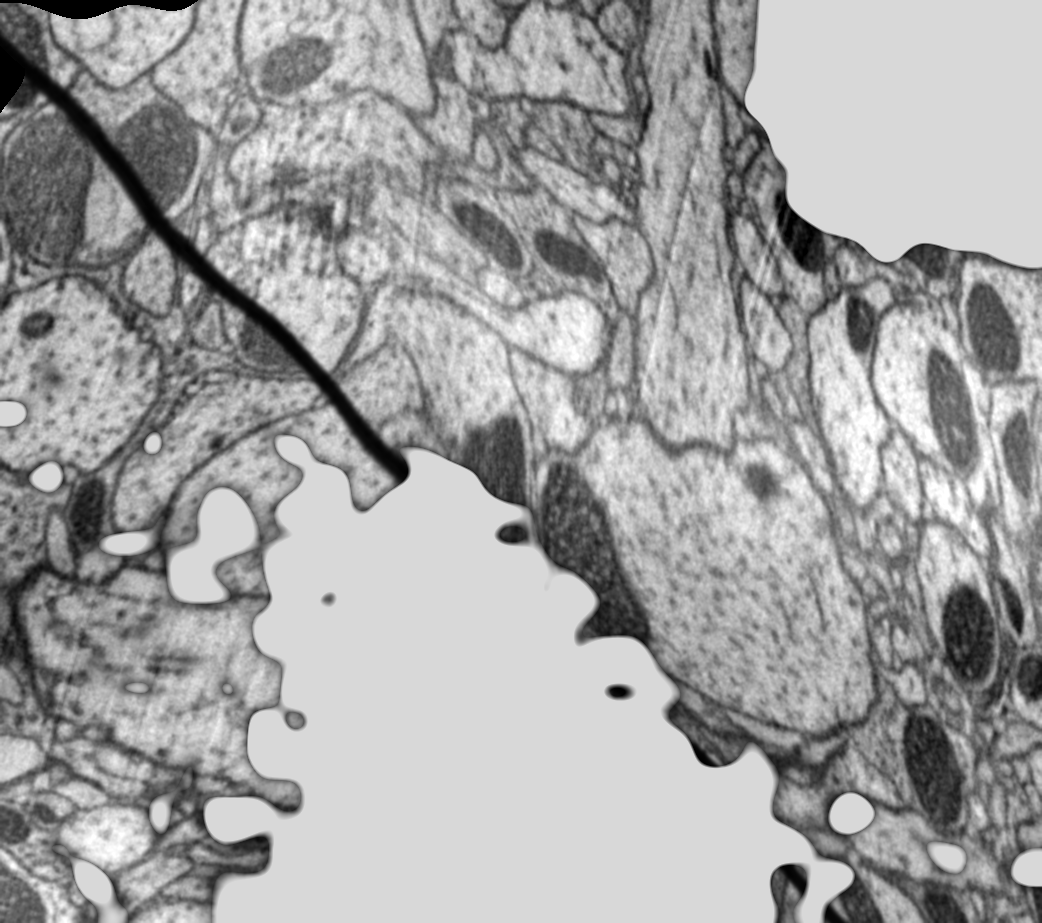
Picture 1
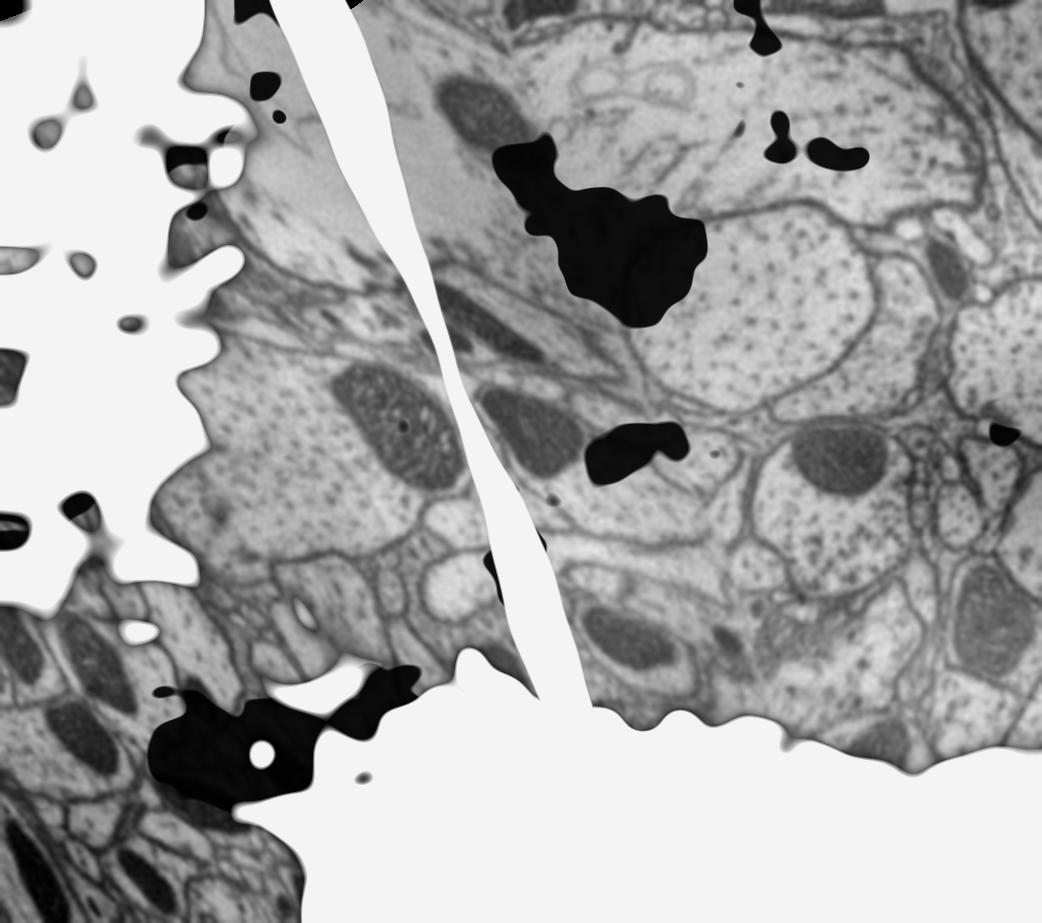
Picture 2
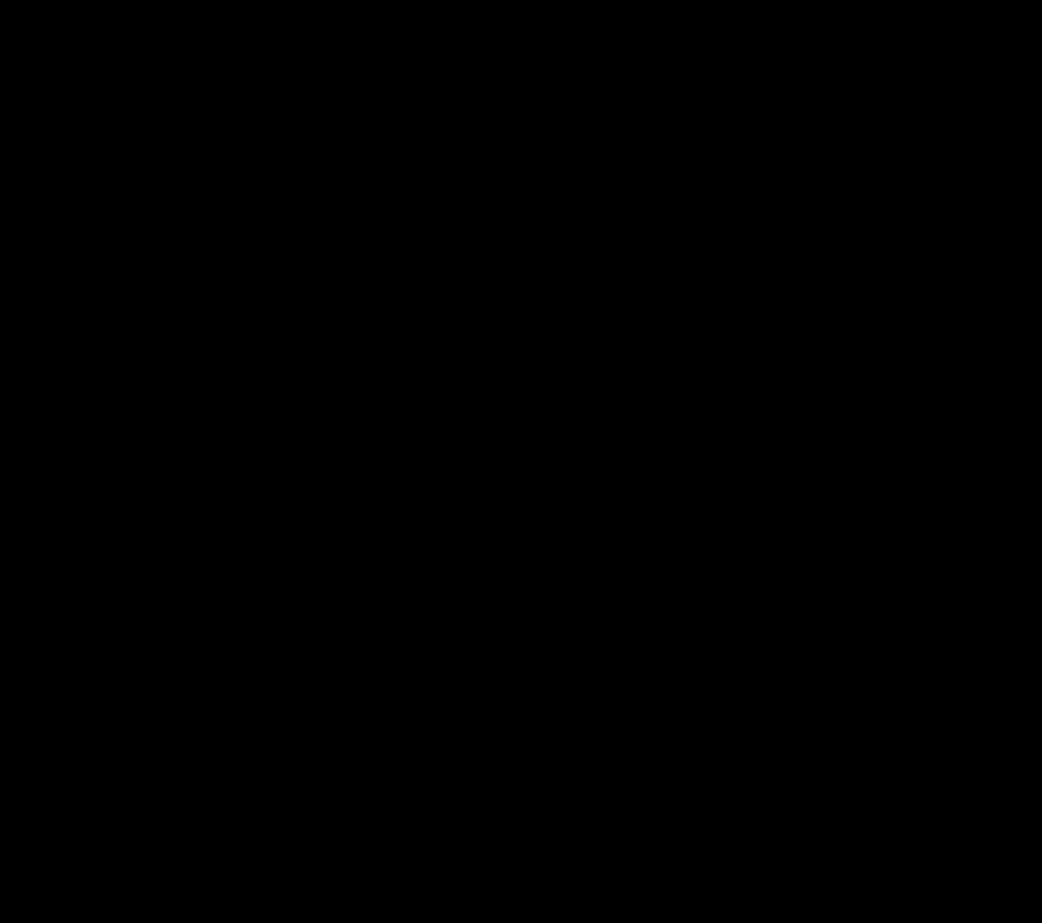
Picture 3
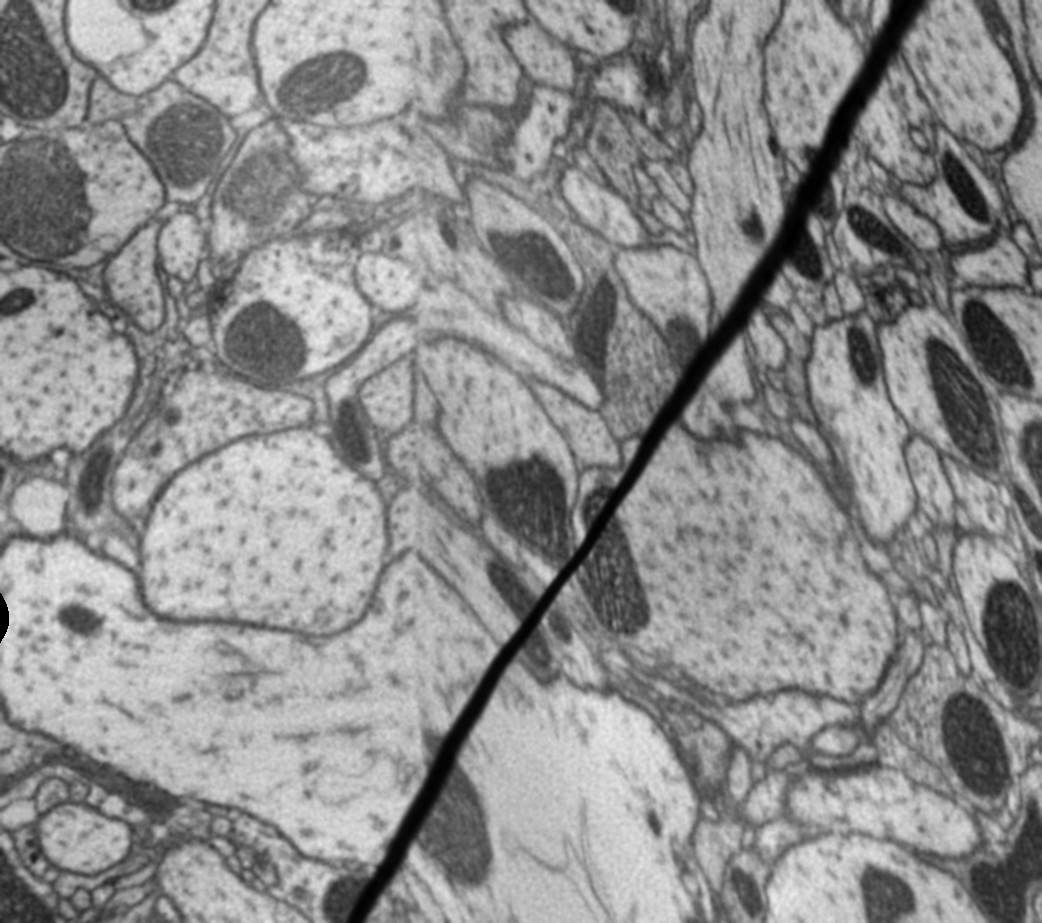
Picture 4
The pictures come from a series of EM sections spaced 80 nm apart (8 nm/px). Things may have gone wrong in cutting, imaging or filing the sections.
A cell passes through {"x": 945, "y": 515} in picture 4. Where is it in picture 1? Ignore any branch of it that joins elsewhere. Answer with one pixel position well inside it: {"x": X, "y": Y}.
{"x": 902, "y": 479}

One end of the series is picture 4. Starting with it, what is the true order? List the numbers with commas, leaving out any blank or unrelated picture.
4, 2, 1

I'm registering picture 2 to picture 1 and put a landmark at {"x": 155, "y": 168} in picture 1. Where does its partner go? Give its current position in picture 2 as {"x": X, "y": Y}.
{"x": 990, "y": 605}

